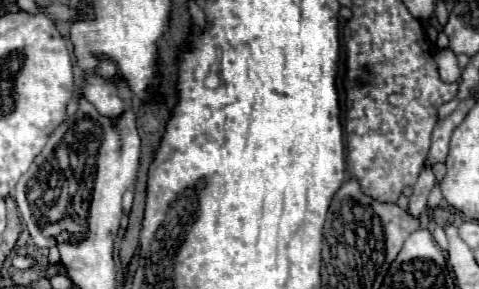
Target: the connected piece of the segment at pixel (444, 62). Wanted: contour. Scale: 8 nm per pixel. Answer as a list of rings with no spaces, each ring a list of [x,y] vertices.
[[[449,48],[437,50],[435,62],[439,66],[439,74],[441,74],[443,82],[457,82],[461,78],[461,68],[457,66],[457,56]]]

